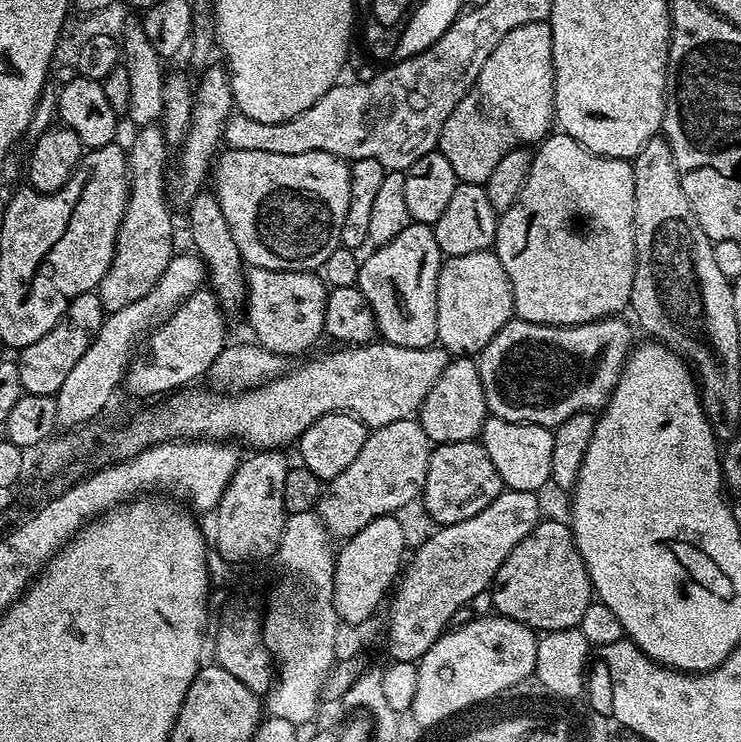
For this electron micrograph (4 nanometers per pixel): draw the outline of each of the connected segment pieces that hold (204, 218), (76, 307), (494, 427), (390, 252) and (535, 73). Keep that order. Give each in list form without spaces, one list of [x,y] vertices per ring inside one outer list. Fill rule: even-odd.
[[[207,190],[197,192],[191,203],[187,205],[186,211],[188,211],[188,220],[192,223],[193,246],[191,245],[191,247],[194,249],[195,255],[204,262],[207,283],[216,296],[220,309],[225,314],[243,313],[248,298],[246,265],[244,259],[240,257],[238,242],[234,242],[234,234],[230,234],[226,214],[222,214],[222,210],[216,205],[215,195]]]
[[[99,291],[78,294],[78,298],[70,302],[66,314],[62,314],[54,330],[50,330],[50,334],[42,334],[38,342],[30,342],[30,346],[19,349],[15,362],[18,366],[18,374],[22,377],[25,393],[55,396],[61,389],[62,382],[69,376],[70,370],[77,365],[78,358],[82,357],[94,342],[105,317]]]
[[[489,415],[485,420],[478,442],[490,454],[490,462],[494,462],[494,470],[502,478],[505,489],[522,490],[539,493],[540,487],[552,479],[550,458],[554,458],[553,429],[543,428],[537,424],[522,422],[506,422],[502,418]]]
[[[411,223],[406,226],[406,230],[402,230],[402,234],[397,234],[395,238],[390,238],[390,242],[381,244],[371,249],[372,253],[367,257],[363,257],[360,273],[356,279],[357,285],[362,295],[366,298],[366,302],[370,302],[370,310],[374,310],[374,318],[376,319],[376,331],[387,343],[394,346],[406,346],[410,350],[418,350],[419,348],[430,348],[437,343],[436,335],[438,334],[438,274],[442,263],[442,253],[438,246],[438,238],[434,238],[434,230],[431,224]]]
[[[547,20],[526,22],[518,30],[510,30],[490,58],[482,66],[474,86],[454,106],[446,126],[442,126],[438,150],[450,162],[457,181],[461,184],[485,184],[494,166],[510,150],[539,145],[545,136],[553,131],[556,118],[556,79],[554,78],[554,50],[552,49],[552,28]]]

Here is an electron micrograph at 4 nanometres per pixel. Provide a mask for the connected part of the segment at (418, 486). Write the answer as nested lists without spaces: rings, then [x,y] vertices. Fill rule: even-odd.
[[[416,418],[371,429],[358,458],[354,458],[338,478],[323,485],[314,511],[329,537],[347,538],[358,534],[358,530],[370,526],[374,518],[399,513],[399,508],[406,507],[415,496],[417,499],[424,491],[433,447]]]

